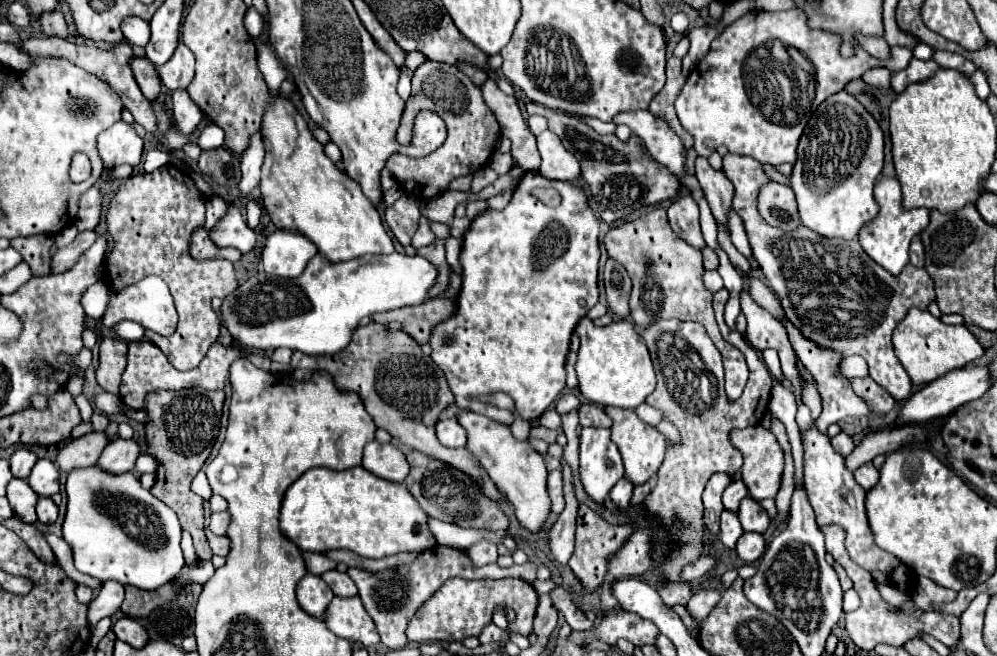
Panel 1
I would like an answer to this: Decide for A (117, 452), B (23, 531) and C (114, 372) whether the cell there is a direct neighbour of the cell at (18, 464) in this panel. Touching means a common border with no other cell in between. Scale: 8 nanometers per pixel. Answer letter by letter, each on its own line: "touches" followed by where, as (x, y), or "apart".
A: apart
B: apart
C: apart

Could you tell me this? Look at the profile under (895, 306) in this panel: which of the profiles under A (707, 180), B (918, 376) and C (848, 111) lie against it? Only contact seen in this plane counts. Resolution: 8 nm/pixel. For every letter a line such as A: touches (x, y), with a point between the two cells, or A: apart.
A: touches (732, 185)
B: touches (893, 345)
C: touches (827, 237)

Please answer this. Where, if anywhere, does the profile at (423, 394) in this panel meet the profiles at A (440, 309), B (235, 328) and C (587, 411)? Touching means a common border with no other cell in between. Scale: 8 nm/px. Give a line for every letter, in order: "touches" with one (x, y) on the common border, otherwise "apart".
A: touches (416, 341)
B: touches (327, 353)
C: apart

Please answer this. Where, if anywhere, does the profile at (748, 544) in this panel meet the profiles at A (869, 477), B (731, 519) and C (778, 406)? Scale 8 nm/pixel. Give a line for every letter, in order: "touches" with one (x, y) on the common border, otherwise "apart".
A: apart
B: touches (738, 540)
C: apart

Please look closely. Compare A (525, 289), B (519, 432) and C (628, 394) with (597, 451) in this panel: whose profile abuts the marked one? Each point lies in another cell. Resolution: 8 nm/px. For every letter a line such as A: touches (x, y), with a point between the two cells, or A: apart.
A: apart
B: apart
C: apart

